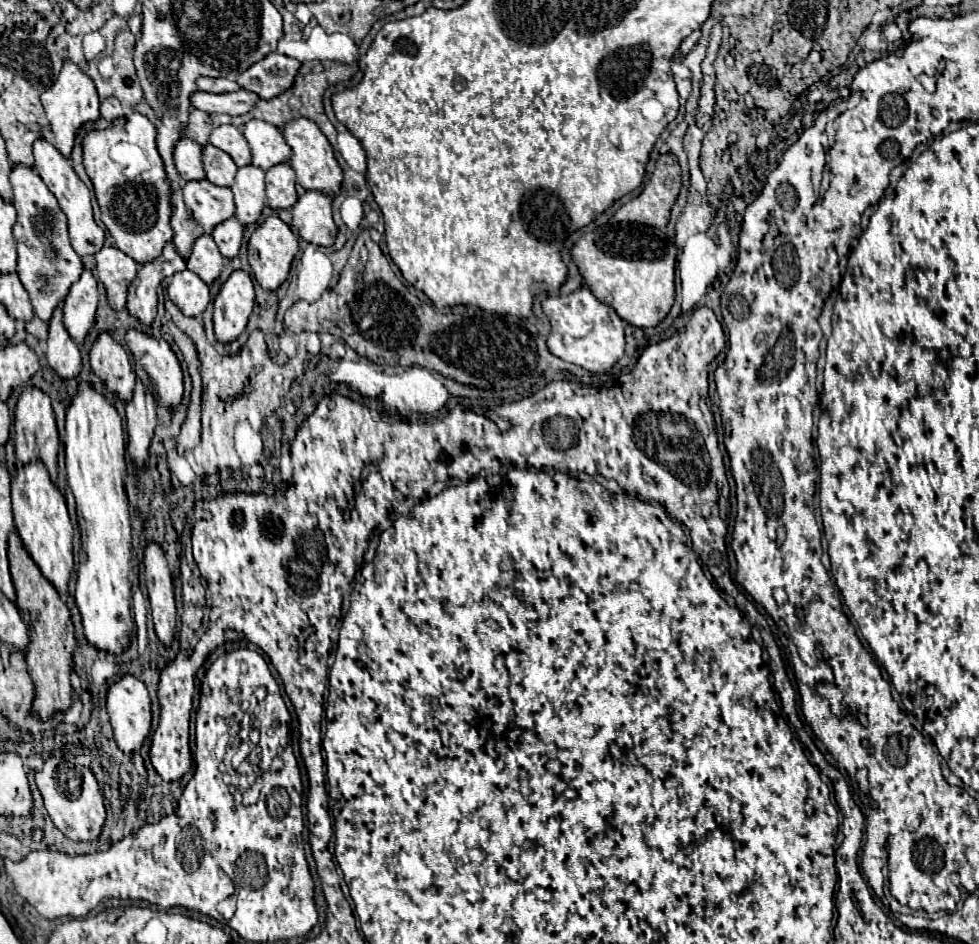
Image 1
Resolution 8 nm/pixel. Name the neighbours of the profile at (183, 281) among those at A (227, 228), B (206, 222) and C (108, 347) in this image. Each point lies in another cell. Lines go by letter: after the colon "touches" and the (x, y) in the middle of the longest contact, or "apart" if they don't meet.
A: apart
B: apart
C: apart

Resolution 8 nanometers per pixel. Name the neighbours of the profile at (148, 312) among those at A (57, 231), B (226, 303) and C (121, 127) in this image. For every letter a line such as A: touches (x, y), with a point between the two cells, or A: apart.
A: apart
B: apart
C: touches (157, 256)

